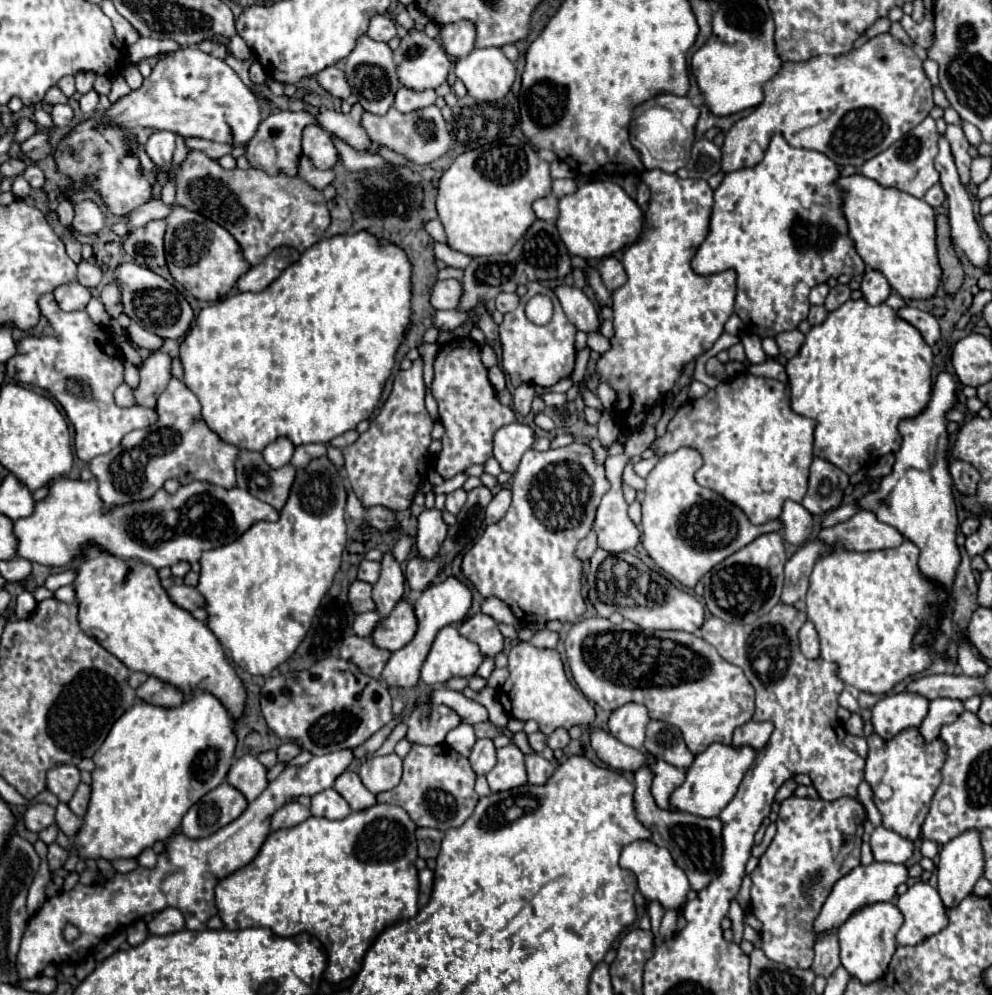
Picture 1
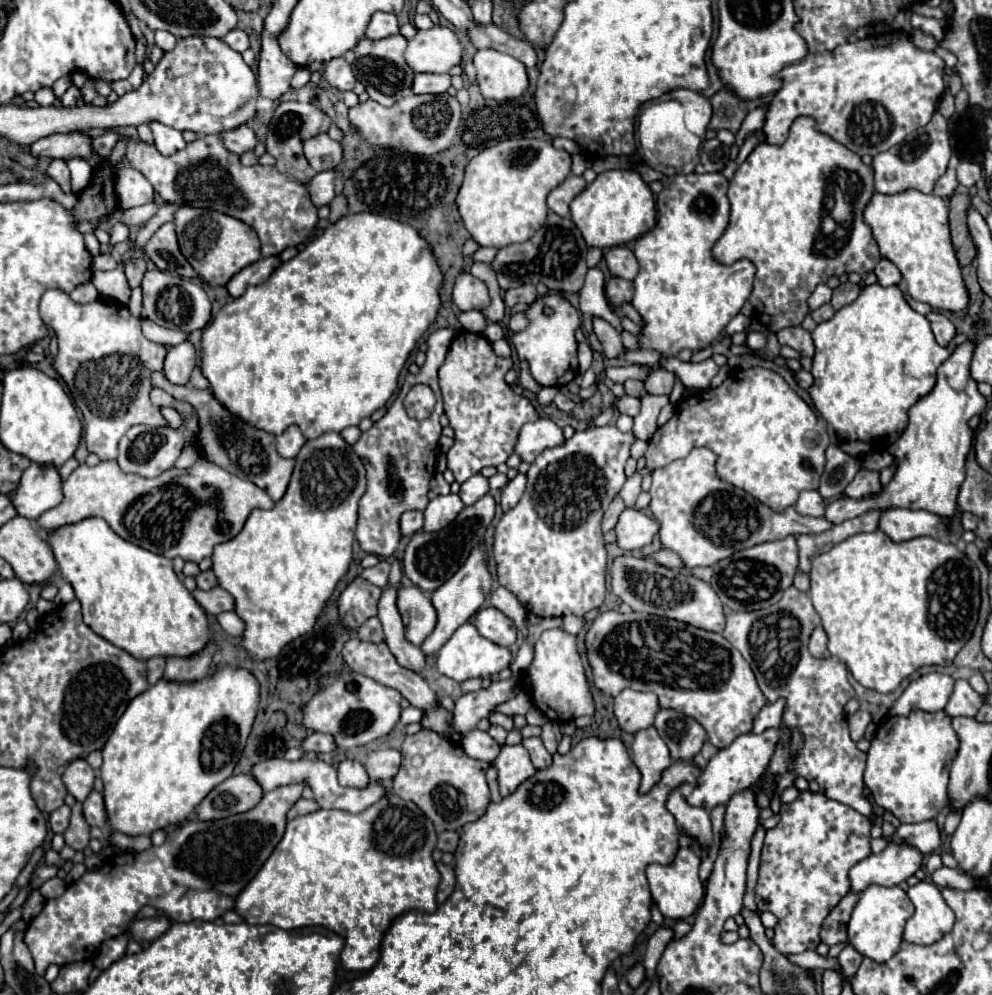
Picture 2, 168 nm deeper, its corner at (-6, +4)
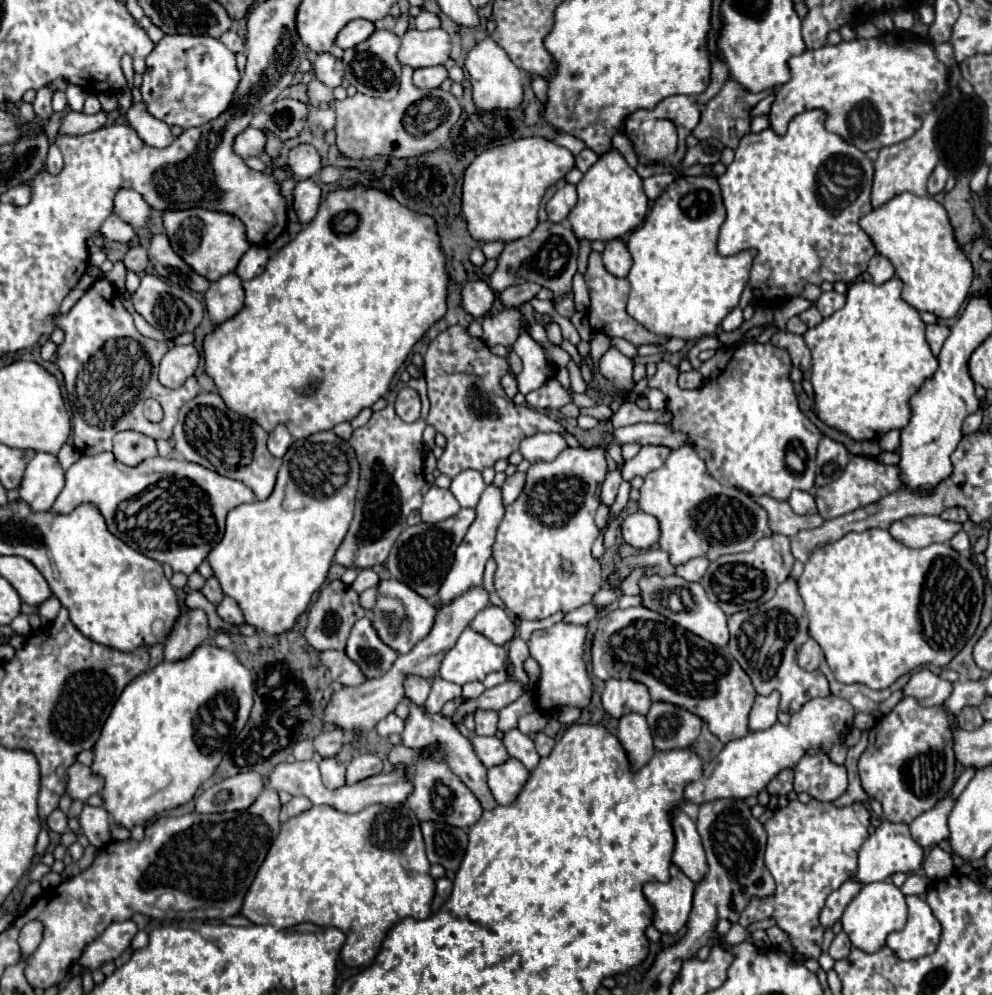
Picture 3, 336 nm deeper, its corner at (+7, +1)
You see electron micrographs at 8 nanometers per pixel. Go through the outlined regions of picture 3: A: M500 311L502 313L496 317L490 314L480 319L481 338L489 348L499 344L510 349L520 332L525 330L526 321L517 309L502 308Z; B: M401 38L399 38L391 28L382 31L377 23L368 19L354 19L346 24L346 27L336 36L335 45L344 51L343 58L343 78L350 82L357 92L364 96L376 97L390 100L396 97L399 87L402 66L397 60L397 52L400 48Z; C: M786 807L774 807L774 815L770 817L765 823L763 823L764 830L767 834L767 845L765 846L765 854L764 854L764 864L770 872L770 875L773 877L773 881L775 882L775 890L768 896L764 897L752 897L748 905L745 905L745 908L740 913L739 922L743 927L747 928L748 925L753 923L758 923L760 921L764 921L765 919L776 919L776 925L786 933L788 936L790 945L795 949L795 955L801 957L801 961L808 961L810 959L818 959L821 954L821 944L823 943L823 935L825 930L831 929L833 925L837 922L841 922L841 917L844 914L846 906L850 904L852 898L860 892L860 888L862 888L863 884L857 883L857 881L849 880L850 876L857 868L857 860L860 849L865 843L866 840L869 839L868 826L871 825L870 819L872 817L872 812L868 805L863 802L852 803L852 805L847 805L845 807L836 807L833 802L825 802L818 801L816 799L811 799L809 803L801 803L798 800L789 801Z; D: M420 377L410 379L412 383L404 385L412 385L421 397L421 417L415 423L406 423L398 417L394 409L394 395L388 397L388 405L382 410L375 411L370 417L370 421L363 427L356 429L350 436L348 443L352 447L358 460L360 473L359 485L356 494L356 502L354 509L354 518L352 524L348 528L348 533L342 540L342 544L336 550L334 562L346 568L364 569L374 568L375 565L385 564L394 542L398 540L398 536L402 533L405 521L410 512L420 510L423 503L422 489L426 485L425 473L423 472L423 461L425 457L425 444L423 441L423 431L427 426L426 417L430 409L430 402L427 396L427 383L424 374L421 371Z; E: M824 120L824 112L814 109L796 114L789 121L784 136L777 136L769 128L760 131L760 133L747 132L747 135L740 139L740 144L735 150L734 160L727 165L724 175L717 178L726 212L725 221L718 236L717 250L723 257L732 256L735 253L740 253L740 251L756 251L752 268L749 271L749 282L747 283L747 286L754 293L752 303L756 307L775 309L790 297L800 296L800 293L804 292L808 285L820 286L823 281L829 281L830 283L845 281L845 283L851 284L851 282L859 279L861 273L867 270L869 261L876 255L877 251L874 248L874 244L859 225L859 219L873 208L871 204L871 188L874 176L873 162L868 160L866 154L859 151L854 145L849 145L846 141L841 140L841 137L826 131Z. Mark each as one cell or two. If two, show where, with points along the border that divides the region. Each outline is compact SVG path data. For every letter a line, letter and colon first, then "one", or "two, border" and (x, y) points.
A: one
B: two, border (378, 27), (358, 44), (344, 49)
C: two, border (848, 880), (845, 880), (825, 899), (818, 914), (819, 923), (825, 929)
D: one
E: one

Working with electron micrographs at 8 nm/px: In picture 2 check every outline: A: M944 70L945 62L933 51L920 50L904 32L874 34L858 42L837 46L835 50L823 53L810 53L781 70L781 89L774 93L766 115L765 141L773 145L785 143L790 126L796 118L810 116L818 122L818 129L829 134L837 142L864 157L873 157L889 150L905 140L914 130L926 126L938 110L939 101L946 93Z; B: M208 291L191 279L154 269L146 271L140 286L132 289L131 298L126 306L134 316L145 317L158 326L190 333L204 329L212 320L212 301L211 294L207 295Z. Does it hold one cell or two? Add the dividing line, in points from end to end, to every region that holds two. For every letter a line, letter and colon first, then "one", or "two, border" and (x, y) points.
A: one
B: two, border (140, 284), (142, 300), (142, 316)

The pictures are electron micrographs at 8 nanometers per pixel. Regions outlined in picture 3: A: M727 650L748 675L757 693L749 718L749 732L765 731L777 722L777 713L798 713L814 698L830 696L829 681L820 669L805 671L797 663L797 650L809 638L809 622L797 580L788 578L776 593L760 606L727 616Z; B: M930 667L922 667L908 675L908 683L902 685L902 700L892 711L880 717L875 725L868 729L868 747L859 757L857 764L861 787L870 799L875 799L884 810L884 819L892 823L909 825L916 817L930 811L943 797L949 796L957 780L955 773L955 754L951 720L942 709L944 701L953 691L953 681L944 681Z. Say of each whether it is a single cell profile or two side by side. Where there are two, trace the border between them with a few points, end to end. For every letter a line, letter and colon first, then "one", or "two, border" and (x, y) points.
A: two, border (757, 695), (776, 691), (780, 697), (778, 703), (779, 711)
B: two, border (903, 698), (911, 696), (921, 706), (940, 706)

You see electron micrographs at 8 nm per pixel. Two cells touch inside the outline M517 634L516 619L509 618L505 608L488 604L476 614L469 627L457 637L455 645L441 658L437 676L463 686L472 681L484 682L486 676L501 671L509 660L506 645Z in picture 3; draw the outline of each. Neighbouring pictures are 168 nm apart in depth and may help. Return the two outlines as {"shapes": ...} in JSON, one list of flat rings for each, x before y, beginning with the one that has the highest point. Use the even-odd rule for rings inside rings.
{"shapes":[[[488,604,476,614,470,628,487,637,494,645,506,647,517,634,516,619,509,618,505,608]],[[469,626,464,628,452,649,441,658,437,676,460,686,472,681,484,682,490,673,501,671,507,660,506,647,492,644]]]}

